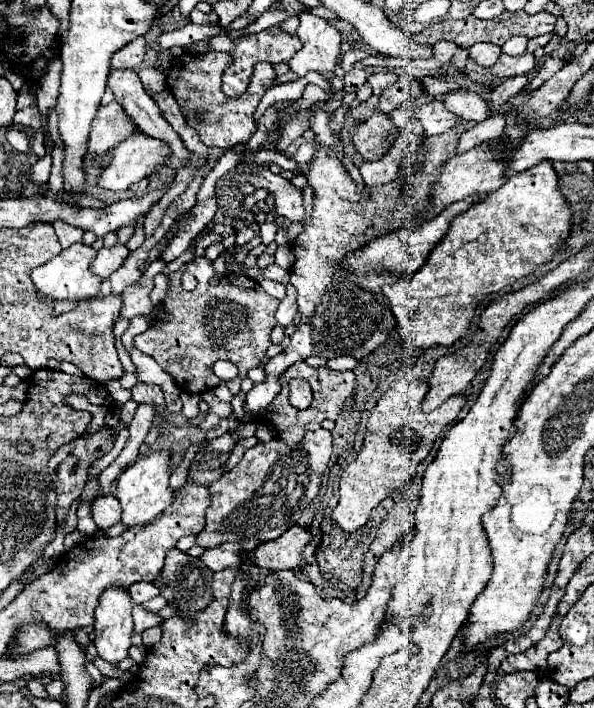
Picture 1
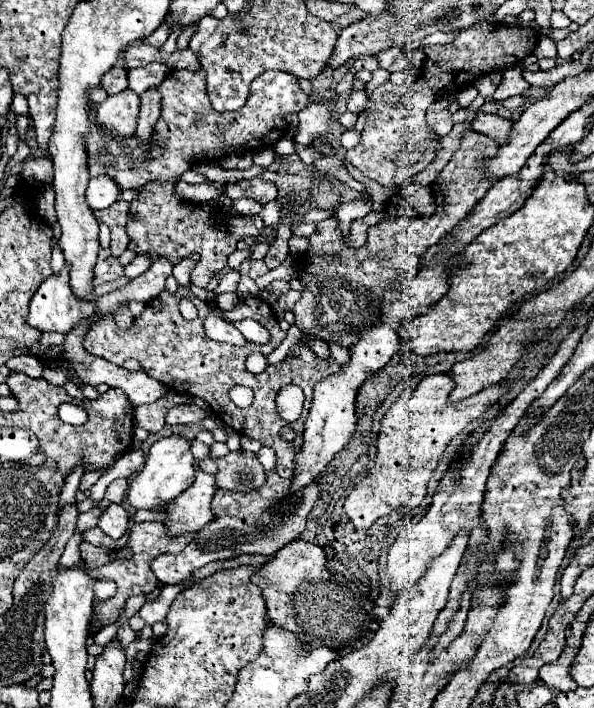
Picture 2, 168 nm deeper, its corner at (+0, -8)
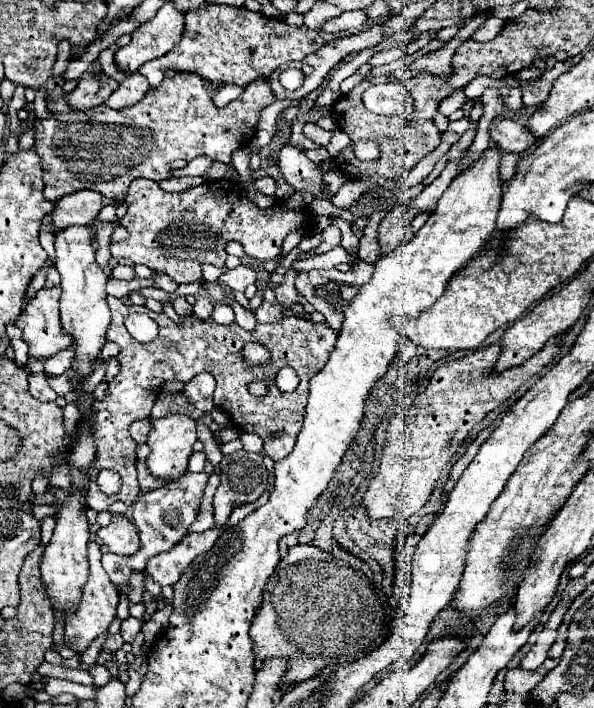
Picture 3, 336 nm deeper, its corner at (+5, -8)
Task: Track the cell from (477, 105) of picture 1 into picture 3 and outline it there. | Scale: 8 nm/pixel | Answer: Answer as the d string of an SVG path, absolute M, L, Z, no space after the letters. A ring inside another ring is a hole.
M500 120L490 128L490 138L506 152L522 154L528 150L536 138L530 138L530 130L526 126L514 122L514 120Z

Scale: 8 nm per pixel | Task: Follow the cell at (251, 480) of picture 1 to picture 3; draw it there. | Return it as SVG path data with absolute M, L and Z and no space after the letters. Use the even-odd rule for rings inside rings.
M210 528L202 534L190 534L182 542L178 542L172 550L156 554L148 560L146 572L154 578L156 584L160 586L172 586L178 582L182 572L190 566L190 562L210 550L210 546L218 540L220 528Z

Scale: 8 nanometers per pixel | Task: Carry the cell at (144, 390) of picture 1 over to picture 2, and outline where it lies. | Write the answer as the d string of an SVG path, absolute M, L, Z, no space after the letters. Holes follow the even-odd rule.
M169 392L165 398L161 398L159 402L153 404L143 404L135 408L135 424L145 428L147 432L159 432L165 426L165 414L167 410L171 410L177 404L183 402L191 402L189 396L179 396L175 392Z

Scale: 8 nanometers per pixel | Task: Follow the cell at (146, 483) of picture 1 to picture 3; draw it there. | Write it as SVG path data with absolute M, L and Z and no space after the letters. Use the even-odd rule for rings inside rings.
M168 414L164 418L150 418L152 430L146 444L152 448L146 464L150 472L158 478L178 480L188 466L188 458L192 454L192 444L196 442L196 422L186 414Z

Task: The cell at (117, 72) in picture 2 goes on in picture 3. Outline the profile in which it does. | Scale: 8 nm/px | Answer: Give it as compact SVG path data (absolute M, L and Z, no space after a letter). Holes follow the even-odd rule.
M86 74L78 80L78 86L66 94L66 98L74 110L92 110L94 106L104 104L114 88L118 88L116 80L106 78L106 82L102 82L96 76Z

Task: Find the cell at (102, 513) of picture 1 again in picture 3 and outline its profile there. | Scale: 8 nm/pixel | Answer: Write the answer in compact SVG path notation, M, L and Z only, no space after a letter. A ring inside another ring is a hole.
M114 514L112 522L106 528L98 530L98 542L120 556L132 556L134 552L138 552L140 546L136 526L126 516L118 514Z

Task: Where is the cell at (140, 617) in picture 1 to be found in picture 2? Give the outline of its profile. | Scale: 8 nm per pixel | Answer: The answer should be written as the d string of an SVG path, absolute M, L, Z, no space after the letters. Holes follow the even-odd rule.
M165 586L165 588L161 590L161 594L159 594L153 602L145 604L145 606L139 610L139 616L145 620L145 624L147 624L147 626L153 626L155 622L163 622L163 620L167 618L167 614L169 614L171 602L175 600L175 596L177 596L179 592L181 592L179 586Z

